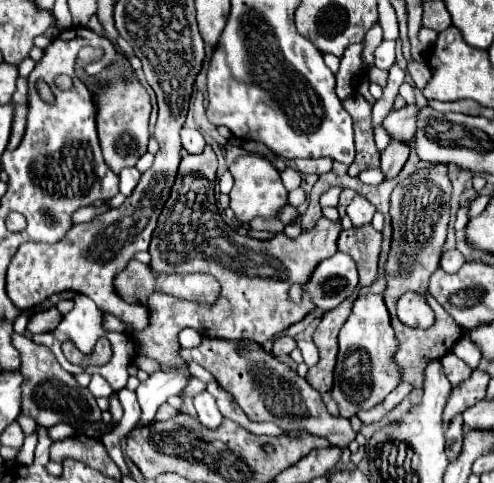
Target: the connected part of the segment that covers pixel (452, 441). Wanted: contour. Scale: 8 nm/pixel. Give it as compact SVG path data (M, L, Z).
M457 415L445 429L445 441L447 441L447 451L445 453L447 453L449 461L457 459L457 455L461 453L461 443L463 443L461 425L463 425L463 419L461 419L461 415Z

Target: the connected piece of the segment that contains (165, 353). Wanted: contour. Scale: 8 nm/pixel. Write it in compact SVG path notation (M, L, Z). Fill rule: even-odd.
M211 145L201 155L183 153L175 185L159 215L157 227L149 245L149 267L155 273L209 273L221 283L221 295L213 305L191 305L185 299L153 291L147 299L149 327L133 331L137 353L157 363L185 371L187 365L177 355L177 335L181 329L191 327L207 337L219 339L251 339L259 345L301 321L315 307L305 291L305 283L313 267L337 253L337 237L341 223L325 217L319 219L315 229L301 233L297 239L275 235L269 241L259 241L249 235L241 237L223 219L215 203L215 171L217 157ZM291 285L301 285L303 295L299 303L289 299Z

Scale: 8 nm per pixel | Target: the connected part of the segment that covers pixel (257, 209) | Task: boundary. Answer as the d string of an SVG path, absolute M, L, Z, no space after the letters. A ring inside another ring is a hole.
M243 155L237 157L235 163L229 167L235 185L229 193L231 197L231 209L235 211L237 219L243 223L249 223L253 217L277 217L277 211L287 205L287 189L281 183L279 171L259 155Z

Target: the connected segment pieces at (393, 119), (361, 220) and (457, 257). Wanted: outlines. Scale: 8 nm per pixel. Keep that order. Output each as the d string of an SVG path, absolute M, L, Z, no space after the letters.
M407 105L399 111L391 111L389 117L385 119L385 129L389 131L391 139L401 139L401 141L411 141L415 131L417 131L417 105Z
M355 195L353 201L351 201L349 207L347 207L347 215L351 217L351 221L353 221L355 227L361 227L361 225L365 225L365 223L371 223L375 211L377 211L377 209L375 209L363 195Z
M457 249L445 251L443 257L441 257L441 267L443 267L447 273L455 273L455 271L459 271L463 263L465 263L465 259L463 259L463 255L461 255Z

